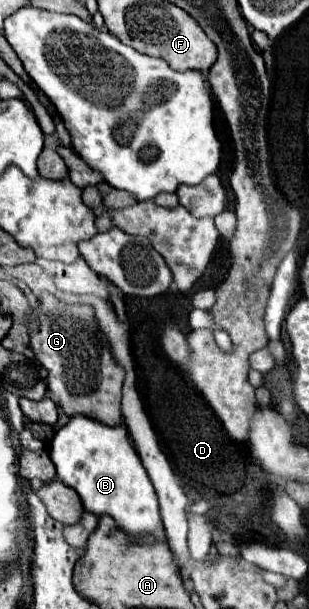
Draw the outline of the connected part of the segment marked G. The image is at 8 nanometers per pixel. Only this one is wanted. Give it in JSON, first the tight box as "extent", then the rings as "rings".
{"extent":[31,295,123,427],"rings":[[[45,295],[39,303],[35,303],[33,313],[39,325],[31,325],[31,347],[35,351],[37,361],[49,371],[47,375],[47,391],[57,397],[57,405],[69,415],[83,415],[95,419],[103,425],[117,427],[119,419],[119,403],[121,403],[121,385],[123,385],[123,369],[113,361],[109,343],[103,333],[99,333],[99,325],[95,323],[91,307],[85,305],[65,305],[51,295]]]}

